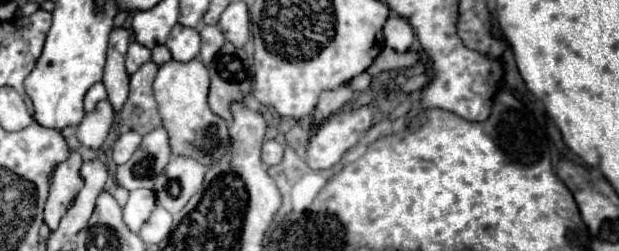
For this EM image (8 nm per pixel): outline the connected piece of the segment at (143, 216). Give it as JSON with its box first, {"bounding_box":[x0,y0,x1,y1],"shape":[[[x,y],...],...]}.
{"bounding_box":[123,189,155,233],"shape":[[[137,189],[129,193],[129,201],[123,207],[123,219],[133,233],[139,233],[141,225],[147,221],[155,207],[155,193],[151,189]]]}

